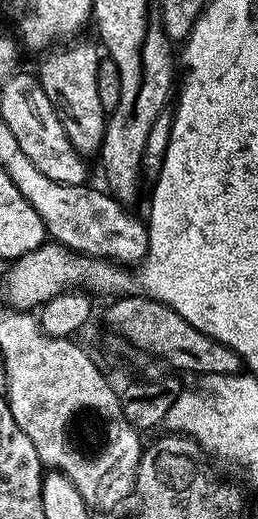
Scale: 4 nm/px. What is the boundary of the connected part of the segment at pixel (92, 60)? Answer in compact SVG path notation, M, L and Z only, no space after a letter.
M69 41L46 50L43 55L45 60L42 61L41 68L36 68L35 74L41 83L43 93L47 93L47 101L51 101L67 133L67 141L75 145L80 155L92 157L100 152L107 122L107 113L103 105L99 105L99 89L95 85L95 76L99 71L102 56L97 55L96 42L73 42L77 41Z

